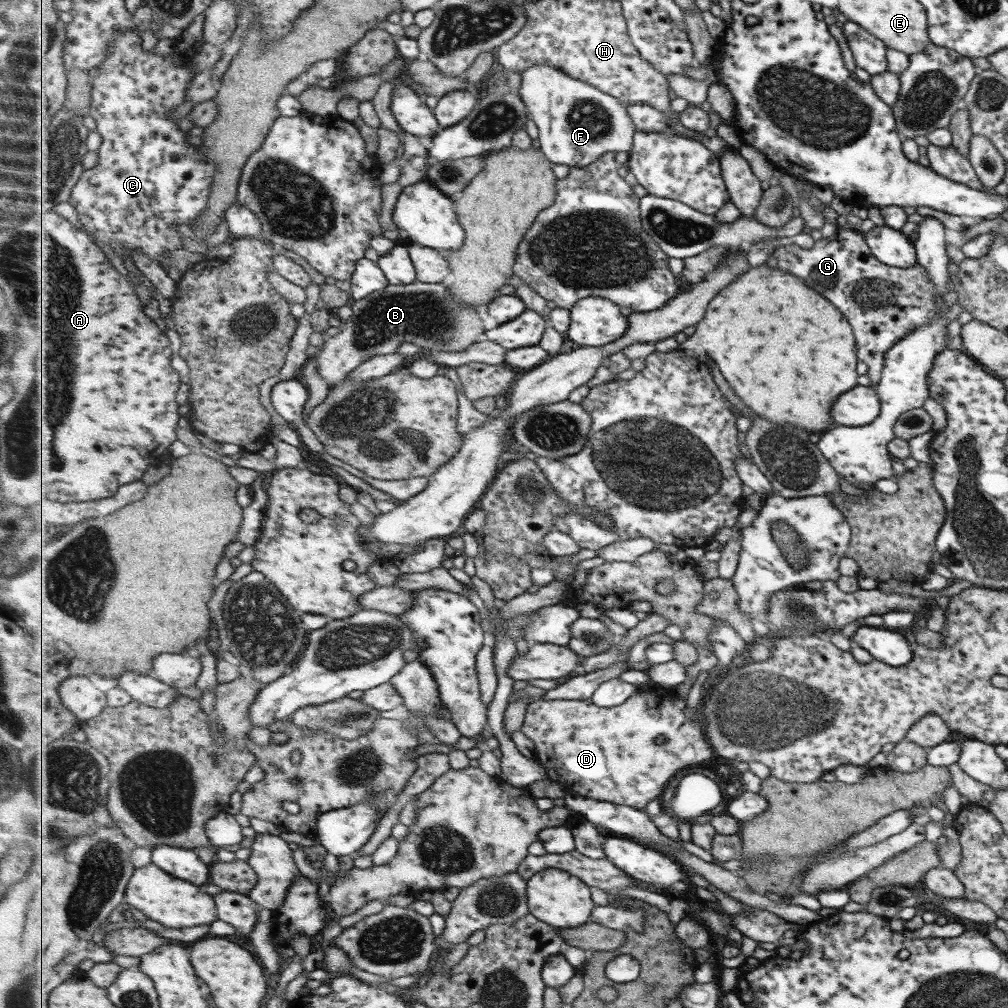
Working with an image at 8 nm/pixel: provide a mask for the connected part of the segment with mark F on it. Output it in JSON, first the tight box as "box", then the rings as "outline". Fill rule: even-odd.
{"box":[520,64,637,168],"outline":[[[536,64],[523,73],[520,96],[528,106],[530,119],[538,128],[538,142],[542,151],[552,163],[565,164],[568,167],[585,168],[609,152],[627,152],[634,147],[634,136],[637,131],[631,118],[628,105],[578,77],[569,76],[562,68],[551,64]]]}

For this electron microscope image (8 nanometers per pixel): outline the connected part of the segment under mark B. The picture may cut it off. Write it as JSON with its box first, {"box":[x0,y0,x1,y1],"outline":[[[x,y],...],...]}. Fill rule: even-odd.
{"box":[316,280,499,387],"outline":[[[415,280],[404,285],[389,284],[365,298],[352,301],[350,306],[353,314],[346,321],[341,322],[341,330],[336,335],[326,339],[323,348],[316,356],[317,372],[329,387],[341,382],[345,376],[359,368],[360,364],[367,362],[374,356],[397,353],[397,348],[403,342],[412,342],[421,350],[459,352],[473,346],[481,334],[499,325],[488,314],[487,305],[481,304],[477,307],[464,305],[451,292],[447,282],[431,284]]]}

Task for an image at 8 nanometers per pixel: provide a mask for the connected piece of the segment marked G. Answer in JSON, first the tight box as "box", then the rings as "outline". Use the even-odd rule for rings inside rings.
{"box":[766,227,940,387],"outline":[[[848,227],[836,229],[827,238],[821,237],[808,249],[801,248],[795,243],[779,246],[766,264],[771,268],[799,276],[809,288],[815,289],[815,292],[826,297],[835,308],[839,309],[839,312],[842,312],[852,328],[854,345],[857,346],[857,360],[866,365],[866,375],[869,377],[871,387],[879,382],[885,352],[908,332],[930,322],[940,312],[934,299],[934,286],[929,282],[928,272],[925,272],[919,263],[916,262],[909,268],[897,268],[880,263],[864,244],[861,233]]]}

